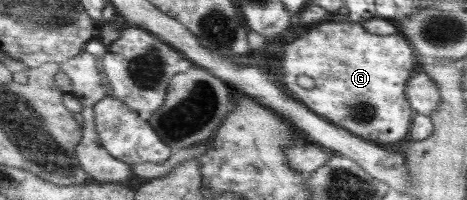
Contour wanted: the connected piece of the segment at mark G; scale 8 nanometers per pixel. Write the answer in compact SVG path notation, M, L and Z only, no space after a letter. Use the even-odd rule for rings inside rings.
M324 22L288 43L283 54L282 87L327 121L351 131L352 134L368 138L372 142L398 142L408 134L408 130L411 130L410 120L414 112L412 112L413 107L408 106L404 90L407 90L406 82L414 72L416 58L414 58L412 43L404 38L403 34L397 32L390 36L376 36L376 34L368 34L361 23ZM300 74L313 78L314 88L300 87L296 83Z

